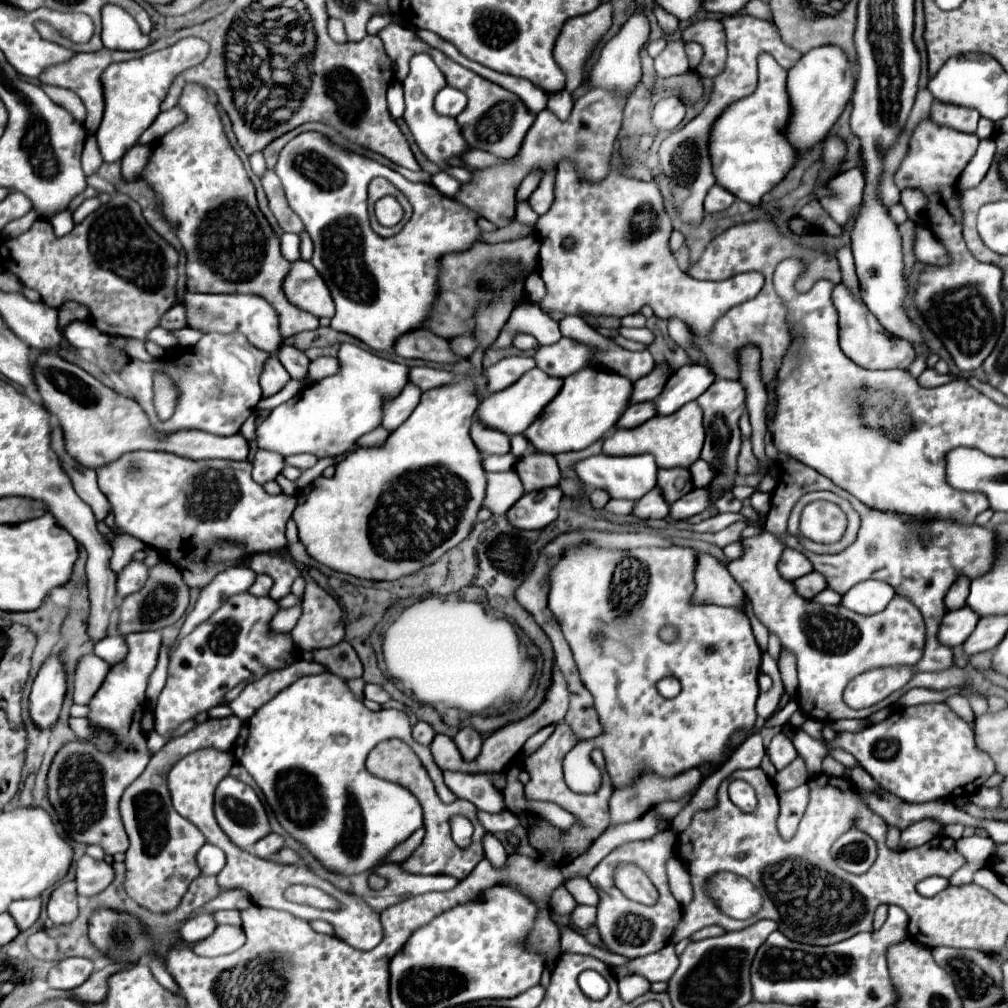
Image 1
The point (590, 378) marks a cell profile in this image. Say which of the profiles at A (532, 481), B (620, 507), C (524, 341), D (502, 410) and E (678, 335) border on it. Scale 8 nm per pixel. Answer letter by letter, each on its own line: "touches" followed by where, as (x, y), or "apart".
A: touches (547, 453)
B: apart
C: apart
D: touches (545, 408)
E: apart

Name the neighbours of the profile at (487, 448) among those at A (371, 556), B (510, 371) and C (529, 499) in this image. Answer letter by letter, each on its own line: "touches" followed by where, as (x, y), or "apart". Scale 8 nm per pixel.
A: touches (472, 439)
B: apart
C: apart

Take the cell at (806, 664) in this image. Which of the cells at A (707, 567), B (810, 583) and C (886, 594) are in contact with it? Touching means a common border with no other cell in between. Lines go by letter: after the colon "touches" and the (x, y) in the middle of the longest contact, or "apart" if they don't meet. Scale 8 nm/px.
A: touches (735, 580)
B: touches (798, 592)
C: touches (868, 614)

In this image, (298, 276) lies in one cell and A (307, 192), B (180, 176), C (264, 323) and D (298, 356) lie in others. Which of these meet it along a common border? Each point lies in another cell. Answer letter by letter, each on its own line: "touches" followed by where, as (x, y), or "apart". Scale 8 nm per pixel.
A: touches (327, 287)
B: touches (290, 300)
C: apart
D: apart

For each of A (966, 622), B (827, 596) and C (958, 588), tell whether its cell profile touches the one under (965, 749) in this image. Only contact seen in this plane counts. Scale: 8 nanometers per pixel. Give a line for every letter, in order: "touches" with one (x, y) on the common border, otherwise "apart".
A: apart
B: apart
C: apart

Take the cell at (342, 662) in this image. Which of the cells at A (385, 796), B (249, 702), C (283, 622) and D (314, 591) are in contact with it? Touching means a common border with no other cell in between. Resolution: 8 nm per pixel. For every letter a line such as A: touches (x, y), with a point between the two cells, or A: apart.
A: touches (335, 675)
B: touches (320, 664)
C: apart
D: touches (327, 647)

